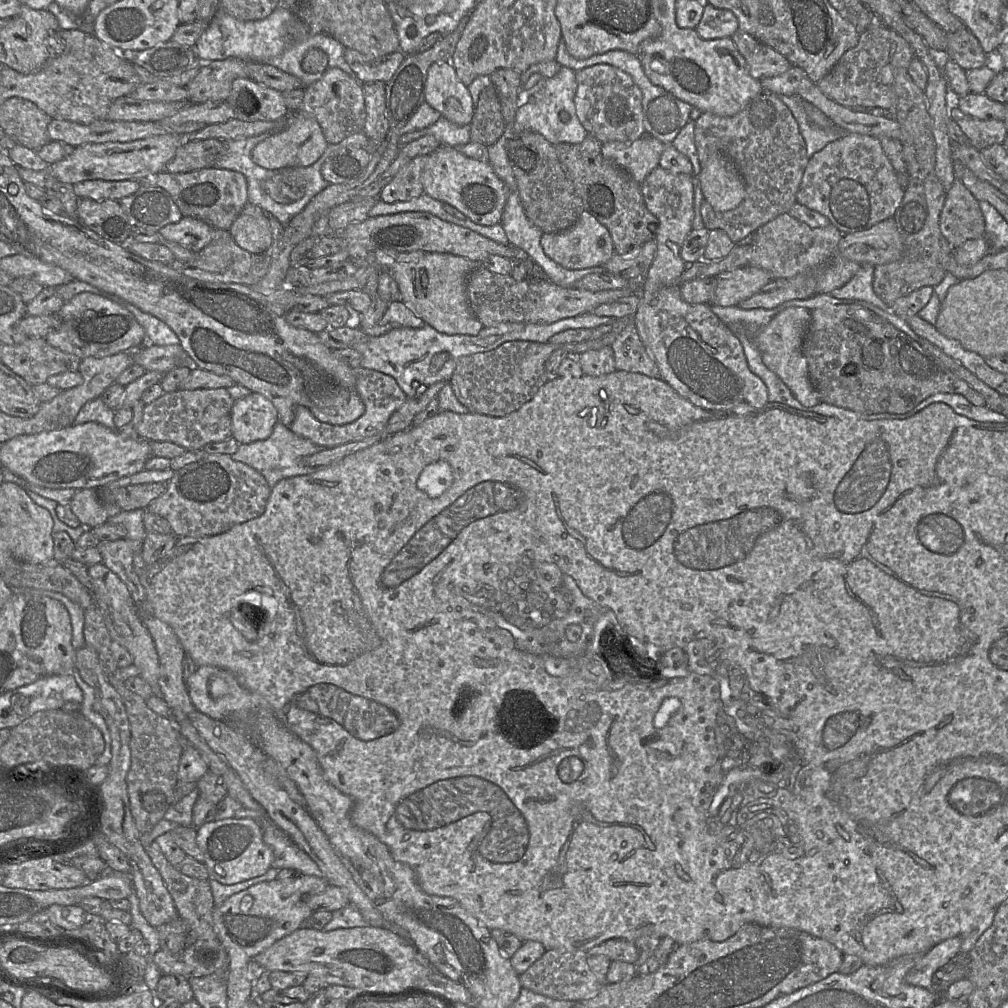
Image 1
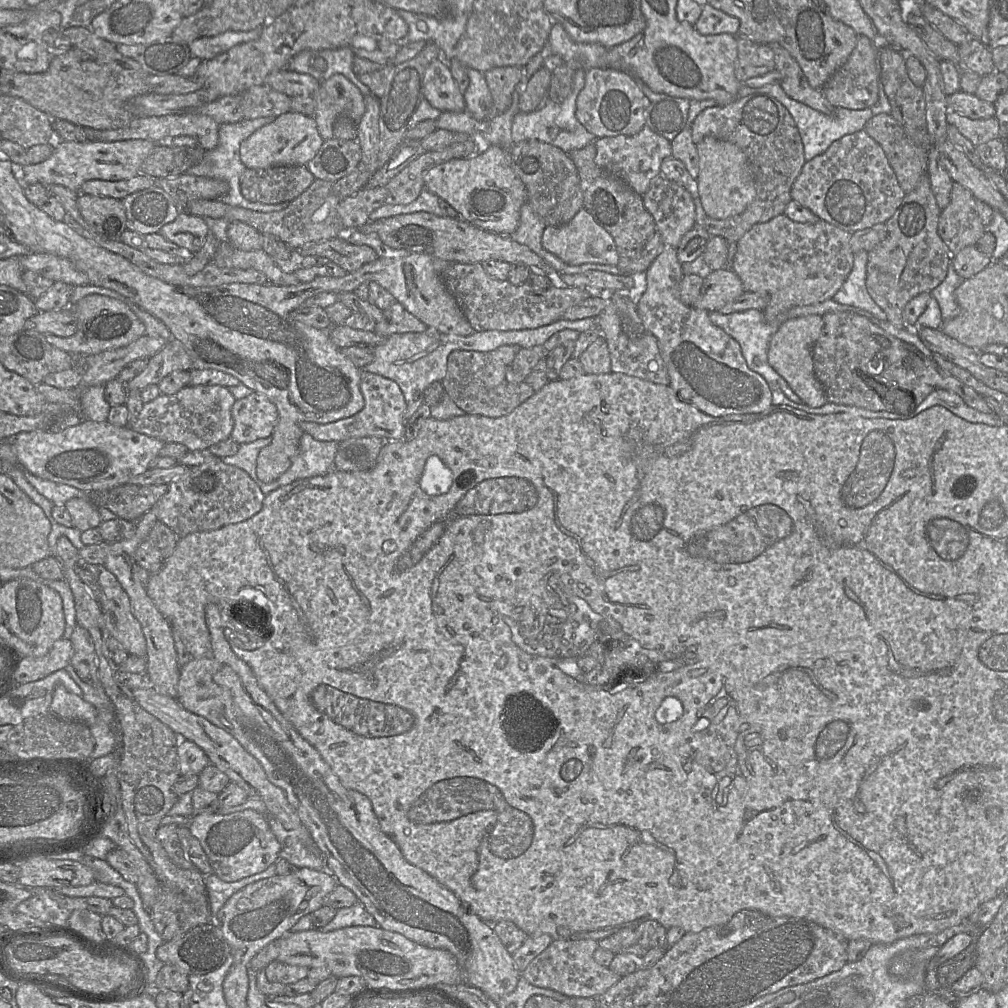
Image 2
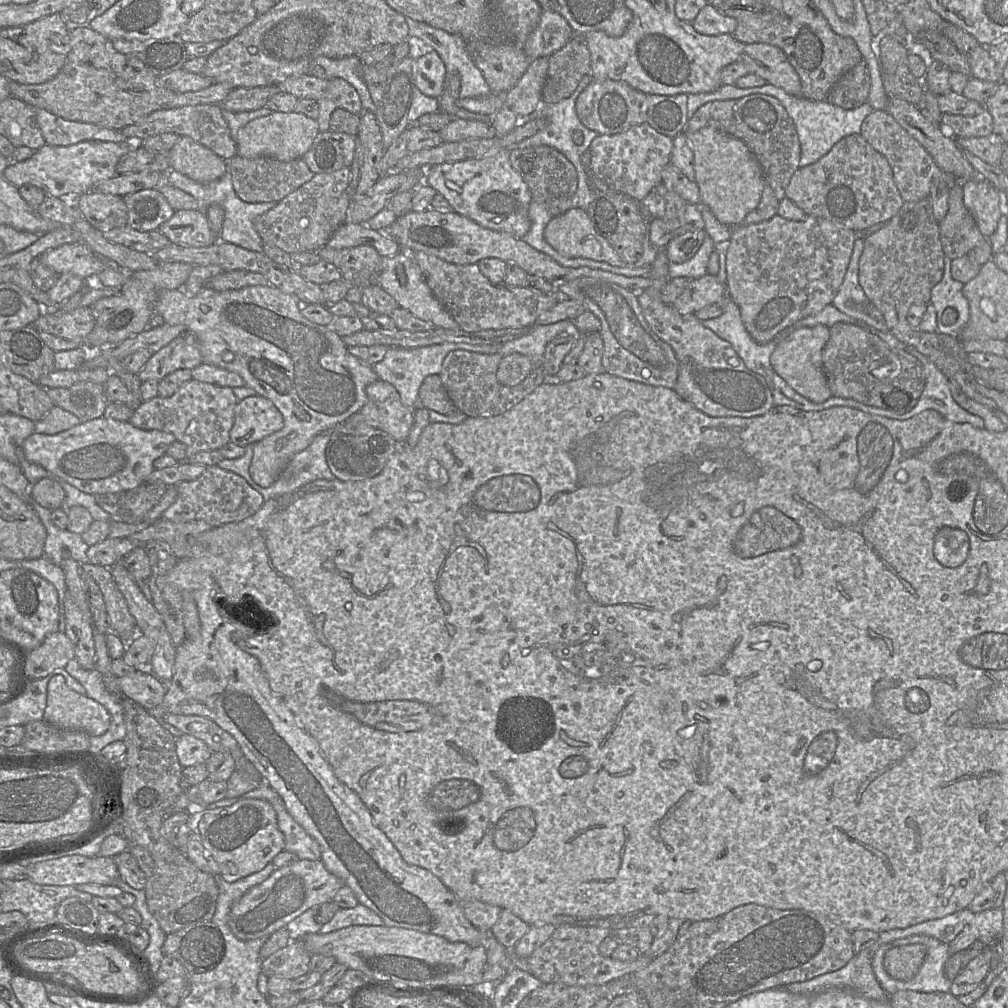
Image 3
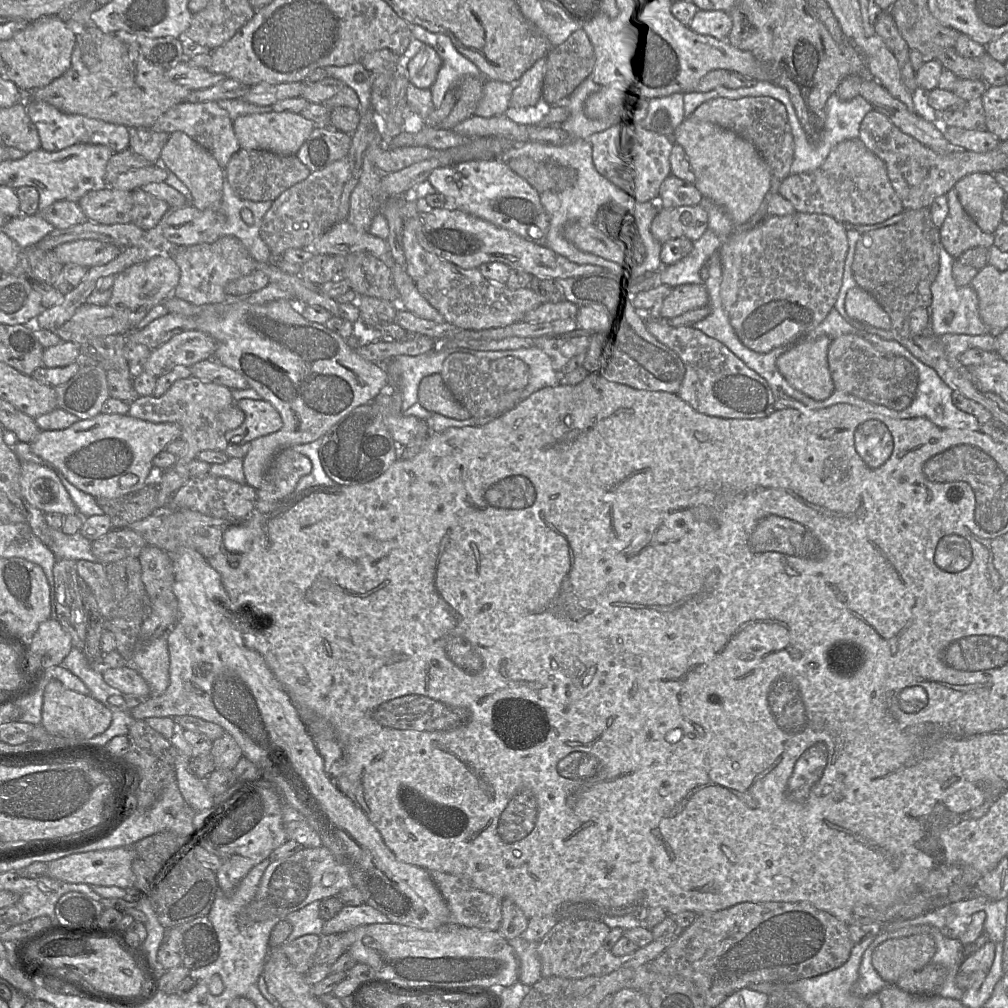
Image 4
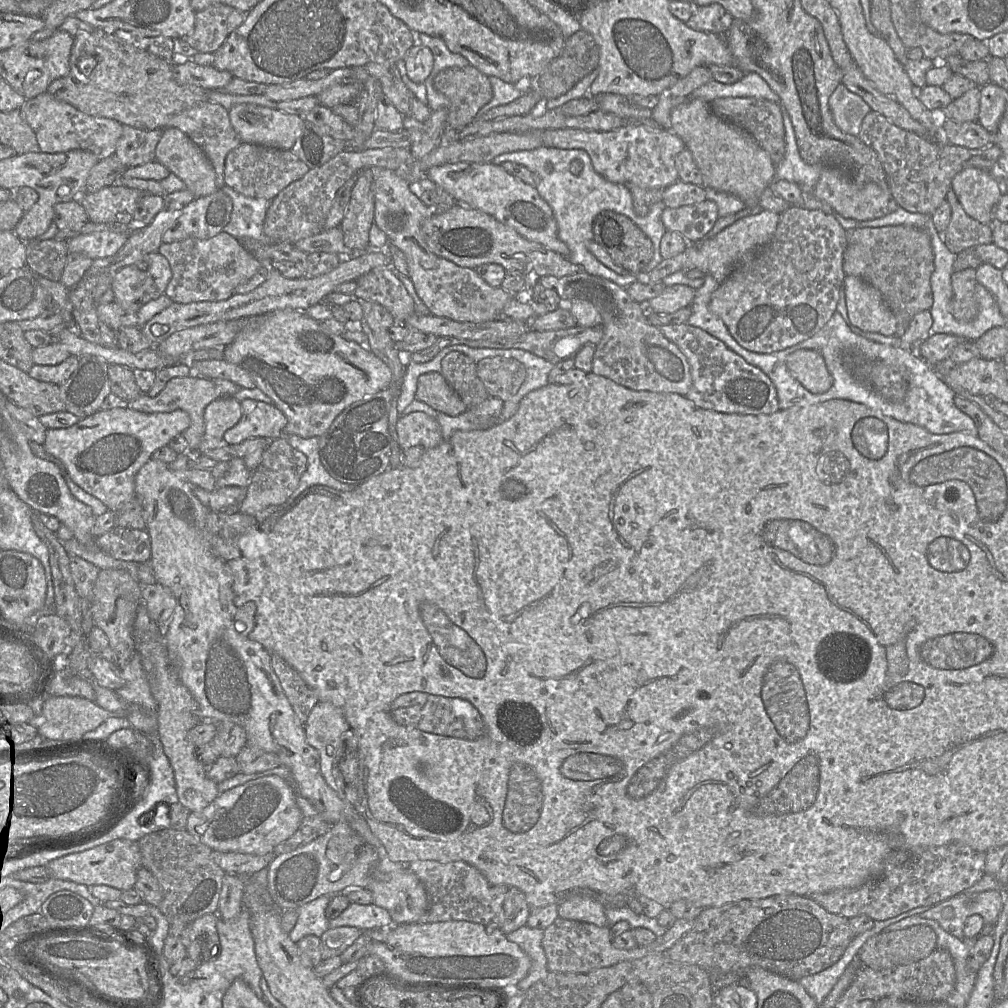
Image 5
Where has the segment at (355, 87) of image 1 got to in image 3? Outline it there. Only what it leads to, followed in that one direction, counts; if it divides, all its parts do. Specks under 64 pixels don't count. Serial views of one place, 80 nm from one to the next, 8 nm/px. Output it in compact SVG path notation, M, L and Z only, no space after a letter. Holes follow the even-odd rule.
M342 78L330 79L326 91L316 101L319 105L316 121L320 132L330 131L330 118L336 109L343 109L357 115L363 112L356 89Z

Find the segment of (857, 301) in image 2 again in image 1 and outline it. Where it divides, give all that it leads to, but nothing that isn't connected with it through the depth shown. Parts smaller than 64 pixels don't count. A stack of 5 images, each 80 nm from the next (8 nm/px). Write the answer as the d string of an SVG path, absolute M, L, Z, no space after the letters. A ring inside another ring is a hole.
M861 264L858 272L844 286L833 290L830 294L837 299L860 300L884 311L890 310L891 307L873 290L873 272L874 265Z

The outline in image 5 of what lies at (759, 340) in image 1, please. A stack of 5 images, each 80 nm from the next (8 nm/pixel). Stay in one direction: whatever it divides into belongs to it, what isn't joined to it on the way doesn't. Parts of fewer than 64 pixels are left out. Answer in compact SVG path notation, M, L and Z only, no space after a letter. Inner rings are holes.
M799 349L787 357L786 365L790 373L811 393L824 393L833 384L825 360L816 350Z

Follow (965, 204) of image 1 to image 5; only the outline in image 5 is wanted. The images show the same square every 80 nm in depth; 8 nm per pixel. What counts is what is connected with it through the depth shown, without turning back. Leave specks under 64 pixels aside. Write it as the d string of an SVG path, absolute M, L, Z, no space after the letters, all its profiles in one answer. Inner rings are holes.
M950 189L946 200L951 207L949 225L942 234L946 247L954 254L968 248L993 242L992 224L983 224L970 217Z

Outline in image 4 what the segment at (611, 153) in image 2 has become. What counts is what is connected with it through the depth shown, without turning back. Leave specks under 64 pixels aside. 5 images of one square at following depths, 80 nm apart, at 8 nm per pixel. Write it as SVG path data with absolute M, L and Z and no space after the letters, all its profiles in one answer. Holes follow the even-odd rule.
M646 121L613 125L589 137L592 161L601 179L611 188L639 199L660 195L664 180L671 174L673 137L660 133Z

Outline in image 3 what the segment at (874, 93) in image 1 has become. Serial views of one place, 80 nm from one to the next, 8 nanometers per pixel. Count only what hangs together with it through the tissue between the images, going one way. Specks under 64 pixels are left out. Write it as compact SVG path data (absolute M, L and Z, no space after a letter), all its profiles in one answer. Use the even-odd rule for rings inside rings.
M861 60L837 81L826 100L844 109L854 109L868 101L870 87L868 65Z

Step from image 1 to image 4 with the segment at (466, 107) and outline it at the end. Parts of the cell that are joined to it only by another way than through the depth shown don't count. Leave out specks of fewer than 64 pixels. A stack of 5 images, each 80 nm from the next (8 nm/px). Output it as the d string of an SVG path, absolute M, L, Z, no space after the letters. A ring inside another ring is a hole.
M423 45L408 62L409 81L420 89L430 89L436 80L442 61L437 52Z

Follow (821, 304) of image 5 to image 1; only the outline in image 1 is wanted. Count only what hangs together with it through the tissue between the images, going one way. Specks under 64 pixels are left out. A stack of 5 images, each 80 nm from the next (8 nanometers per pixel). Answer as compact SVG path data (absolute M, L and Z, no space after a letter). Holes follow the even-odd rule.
M784 213L752 234L753 251L747 266L767 270L774 279L792 278L804 272L818 272L816 293L829 294L844 286L861 268L861 264L845 259L838 253L838 244L843 235L833 224L811 228Z

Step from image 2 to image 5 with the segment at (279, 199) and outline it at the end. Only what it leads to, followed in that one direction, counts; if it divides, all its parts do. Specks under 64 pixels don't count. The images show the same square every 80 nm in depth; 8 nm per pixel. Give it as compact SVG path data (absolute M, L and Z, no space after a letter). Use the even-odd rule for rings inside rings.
M242 142L225 158L224 183L244 196L273 200L280 191L301 179L308 171L308 166L292 150Z

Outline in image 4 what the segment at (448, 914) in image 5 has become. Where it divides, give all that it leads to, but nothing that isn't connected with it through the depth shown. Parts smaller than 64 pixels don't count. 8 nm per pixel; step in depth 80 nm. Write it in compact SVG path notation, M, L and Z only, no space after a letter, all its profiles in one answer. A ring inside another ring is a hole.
M428 872L449 908L450 923L488 930L499 928L502 898L471 887L455 875Z

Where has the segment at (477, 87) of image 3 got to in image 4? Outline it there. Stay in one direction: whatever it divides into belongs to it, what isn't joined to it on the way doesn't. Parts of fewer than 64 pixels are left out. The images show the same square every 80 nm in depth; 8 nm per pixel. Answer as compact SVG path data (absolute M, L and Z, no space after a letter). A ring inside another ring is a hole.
M410 25L413 38L432 47L442 64L433 85L430 87L435 109L442 106L448 90L458 87L458 81L466 76L481 76L480 70L453 45L451 39L442 33L433 33L419 25Z

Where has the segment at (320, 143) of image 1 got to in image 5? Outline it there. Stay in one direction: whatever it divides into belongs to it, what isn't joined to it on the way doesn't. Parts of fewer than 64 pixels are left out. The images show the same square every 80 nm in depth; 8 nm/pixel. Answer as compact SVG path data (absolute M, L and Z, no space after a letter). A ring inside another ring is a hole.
M236 104L228 112L231 125L243 143L292 150L304 128L303 117L276 108Z

